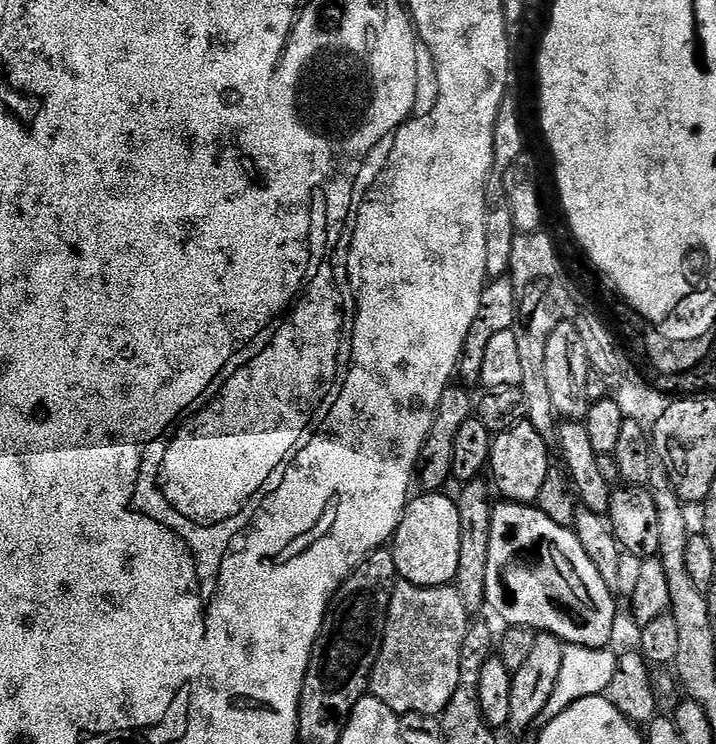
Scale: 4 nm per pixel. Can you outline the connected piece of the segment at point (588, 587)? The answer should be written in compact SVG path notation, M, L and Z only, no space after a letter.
M500 502L493 507L490 566L486 566L486 604L505 620L505 625L534 628L537 633L549 632L568 646L608 648L616 628L615 599L613 589L602 582L598 566L590 562L590 554L582 550L582 542L571 527L554 523L536 506Z

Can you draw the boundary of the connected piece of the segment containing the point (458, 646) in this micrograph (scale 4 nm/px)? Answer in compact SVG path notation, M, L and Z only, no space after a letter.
M397 583L382 650L372 671L371 695L376 696L399 717L422 714L439 717L458 690L462 666L462 642L470 623L470 613L455 586L423 588Z

